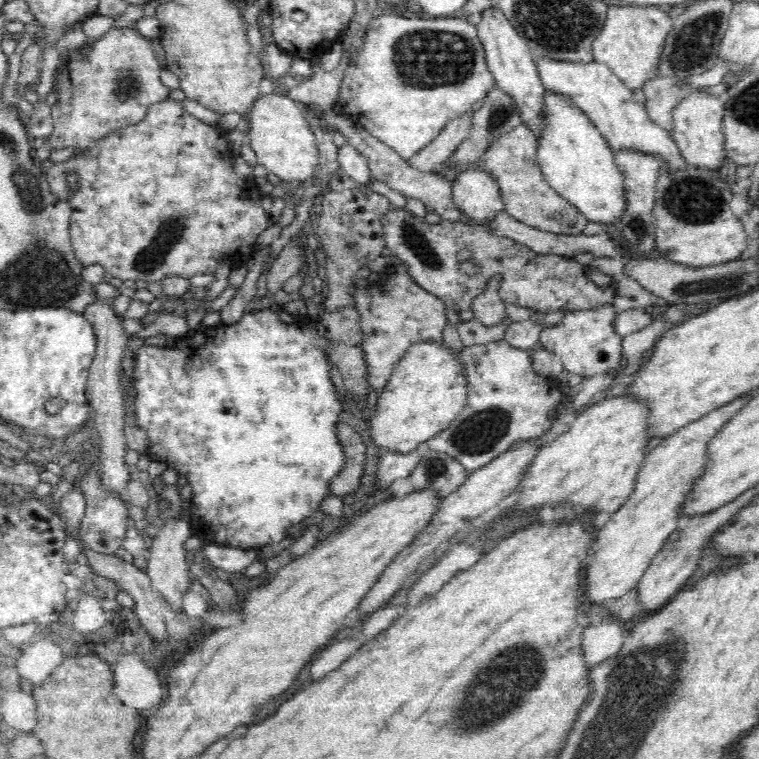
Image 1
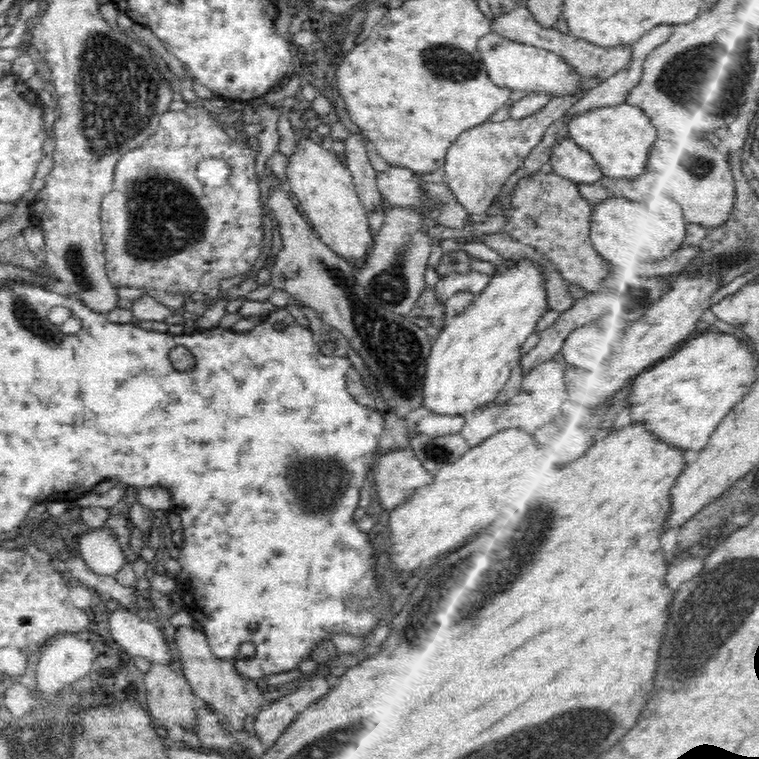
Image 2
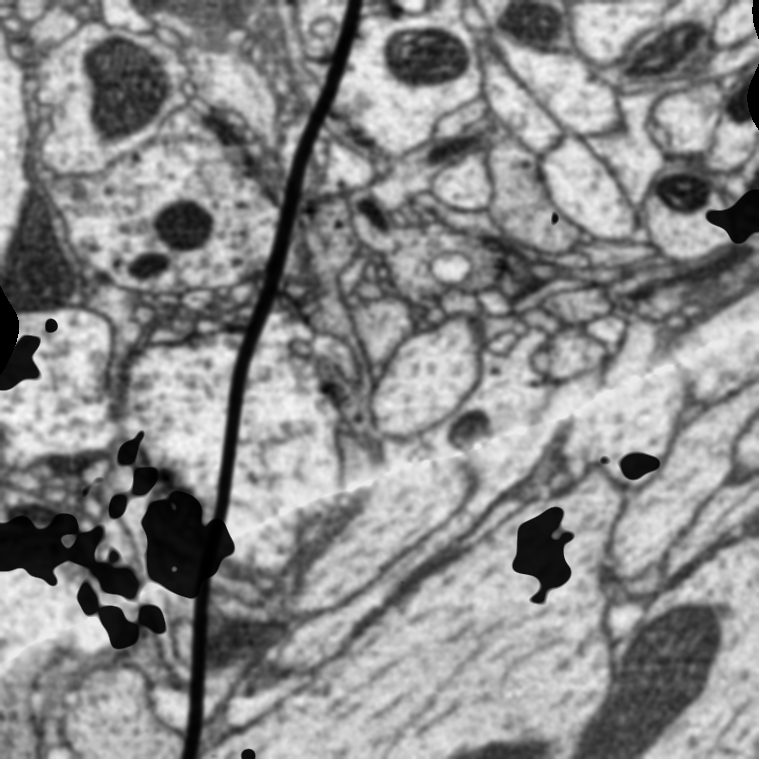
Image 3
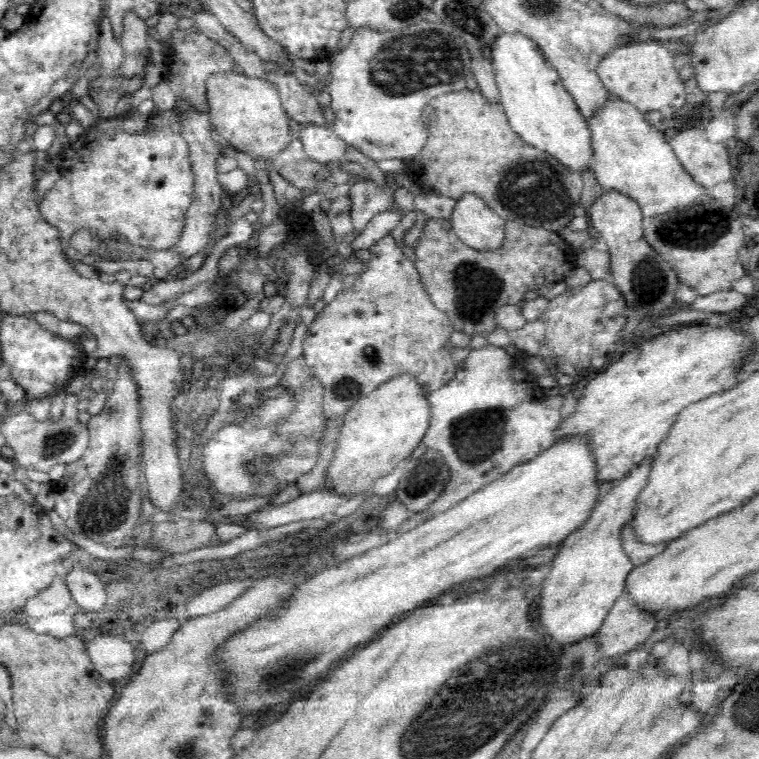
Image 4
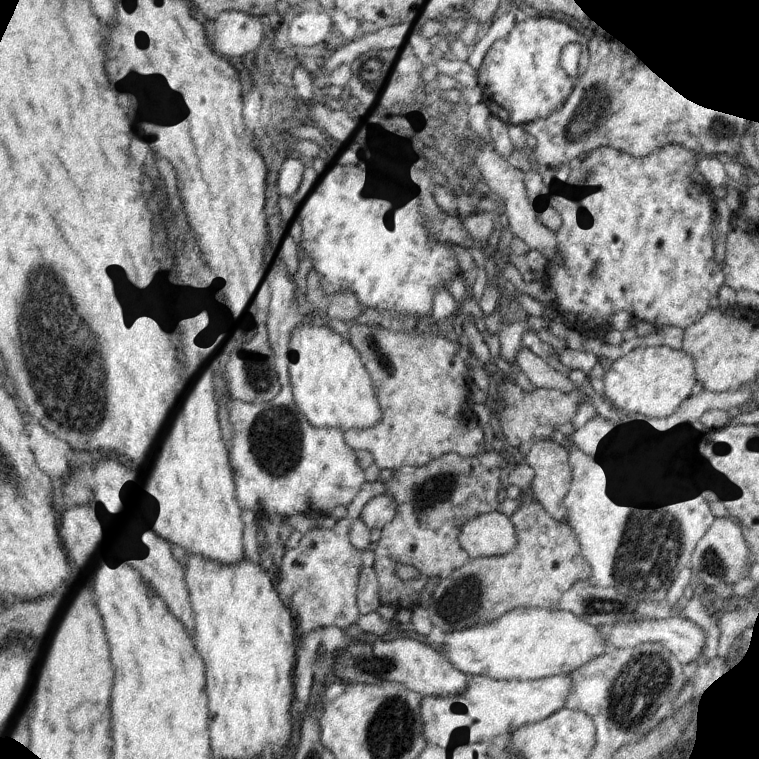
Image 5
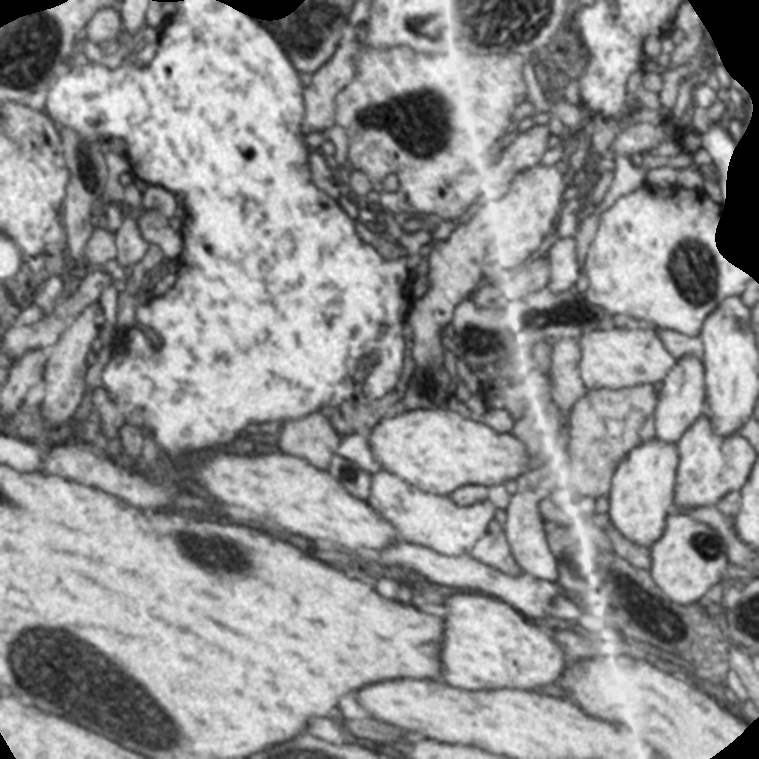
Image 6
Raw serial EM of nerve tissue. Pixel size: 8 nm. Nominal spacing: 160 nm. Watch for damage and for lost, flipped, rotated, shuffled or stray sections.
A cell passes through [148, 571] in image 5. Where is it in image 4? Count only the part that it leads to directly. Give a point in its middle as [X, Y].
[589, 574]

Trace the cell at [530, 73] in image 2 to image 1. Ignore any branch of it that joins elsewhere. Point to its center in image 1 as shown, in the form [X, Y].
[608, 103]

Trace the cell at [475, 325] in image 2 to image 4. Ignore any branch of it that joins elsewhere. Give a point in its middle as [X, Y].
[383, 429]

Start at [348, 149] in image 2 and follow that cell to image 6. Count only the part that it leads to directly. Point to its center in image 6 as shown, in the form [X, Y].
[532, 277]

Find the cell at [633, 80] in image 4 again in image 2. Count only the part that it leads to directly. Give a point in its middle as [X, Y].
[607, 7]

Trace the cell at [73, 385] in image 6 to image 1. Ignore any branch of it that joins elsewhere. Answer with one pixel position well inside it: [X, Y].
[168, 569]

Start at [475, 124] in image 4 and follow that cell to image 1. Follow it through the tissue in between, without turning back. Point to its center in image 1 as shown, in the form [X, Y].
[512, 161]

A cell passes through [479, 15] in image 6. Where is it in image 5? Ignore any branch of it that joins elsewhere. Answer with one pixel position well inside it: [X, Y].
[756, 264]

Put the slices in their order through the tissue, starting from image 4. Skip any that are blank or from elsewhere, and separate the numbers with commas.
4, 5, 1, 3, 6, 2

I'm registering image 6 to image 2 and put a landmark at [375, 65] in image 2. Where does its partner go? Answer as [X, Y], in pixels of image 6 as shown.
[656, 209]

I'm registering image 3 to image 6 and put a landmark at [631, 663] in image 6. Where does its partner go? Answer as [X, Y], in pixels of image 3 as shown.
[753, 310]

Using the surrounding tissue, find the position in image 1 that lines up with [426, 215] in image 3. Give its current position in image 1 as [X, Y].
[445, 215]

